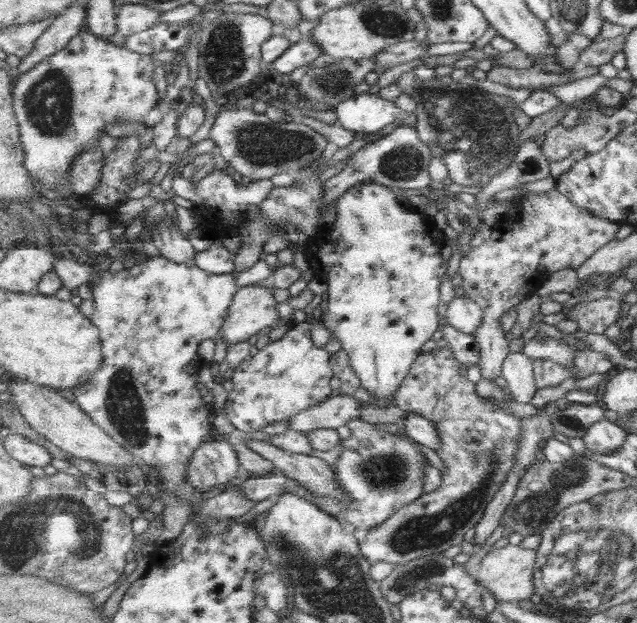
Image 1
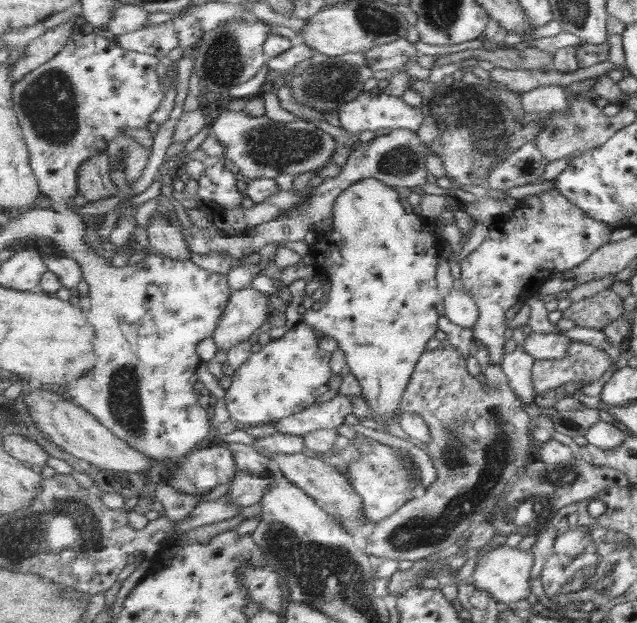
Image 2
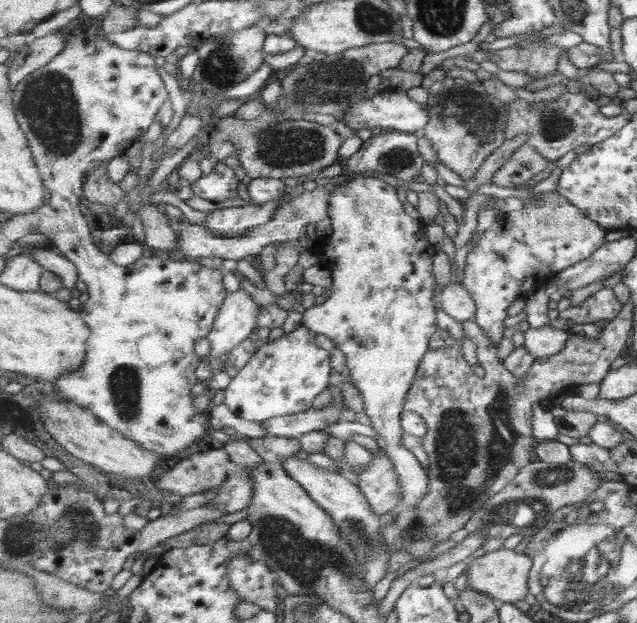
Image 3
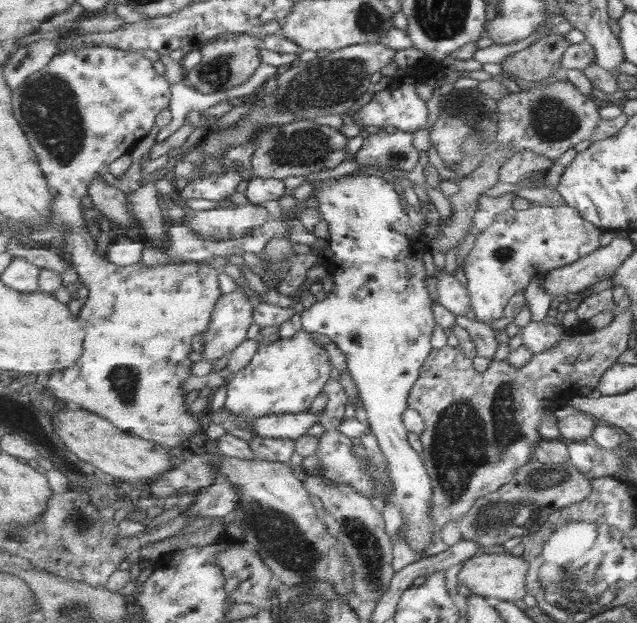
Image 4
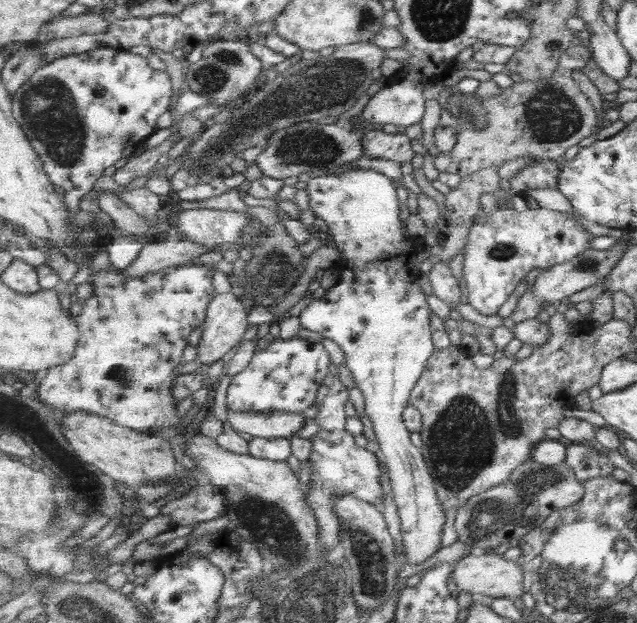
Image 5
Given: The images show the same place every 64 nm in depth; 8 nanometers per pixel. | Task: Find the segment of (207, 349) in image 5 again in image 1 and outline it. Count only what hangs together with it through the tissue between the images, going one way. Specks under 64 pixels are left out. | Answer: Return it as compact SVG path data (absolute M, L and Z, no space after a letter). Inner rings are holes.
M245 286L237 290L229 312L219 334L219 338L224 338L227 346L264 333L277 326L280 320L273 292L258 286Z

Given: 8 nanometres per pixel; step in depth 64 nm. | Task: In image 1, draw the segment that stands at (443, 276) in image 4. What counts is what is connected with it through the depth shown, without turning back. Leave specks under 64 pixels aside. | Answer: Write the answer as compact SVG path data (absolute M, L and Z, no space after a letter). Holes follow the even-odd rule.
M465 295L462 296L462 298L456 298L453 296L451 302L449 302L447 306L446 322L465 334L475 335L479 326L482 325L483 319L483 308L481 308L477 302L469 299Z

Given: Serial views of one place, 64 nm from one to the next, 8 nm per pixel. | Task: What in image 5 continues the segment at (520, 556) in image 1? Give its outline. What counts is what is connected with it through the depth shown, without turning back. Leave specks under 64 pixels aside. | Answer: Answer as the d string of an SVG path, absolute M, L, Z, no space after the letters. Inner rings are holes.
M489 551L481 556L469 553L455 562L454 566L452 578L457 584L458 590L467 591L474 597L481 597L486 601L501 597L515 599L523 596L523 592L525 592L524 568L521 567L518 561L506 559L503 555Z

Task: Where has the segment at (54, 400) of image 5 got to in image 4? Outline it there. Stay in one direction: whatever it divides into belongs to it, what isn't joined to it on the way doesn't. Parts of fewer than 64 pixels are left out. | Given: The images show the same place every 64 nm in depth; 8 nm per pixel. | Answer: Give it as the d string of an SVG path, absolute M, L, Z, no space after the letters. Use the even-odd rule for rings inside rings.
M90 46L81 47L80 49L75 47L70 51L57 53L43 70L39 70L39 72L29 76L29 78L27 78L19 88L13 90L12 93L14 115L17 117L17 120L20 121L20 125L24 128L24 131L28 133L29 142L32 144L33 151L37 154L41 169L44 170L45 177L49 180L49 187L58 192L56 195L56 203L53 204L52 219L54 224L63 224L65 229L67 229L67 234L65 234L64 238L58 240L55 246L67 258L69 264L76 269L82 284L88 289L88 298L85 300L86 303L78 314L81 326L86 330L83 354L80 360L77 361L77 364L64 368L63 370L57 370L49 375L49 379L45 384L45 390L47 389L47 392L49 392L53 398L64 401L66 406L79 407L80 409L88 410L93 414L111 420L113 424L124 429L125 433L159 443L159 445L165 445L165 447L169 449L177 448L177 446L184 447L186 446L187 439L195 436L195 434L201 430L202 424L200 420L196 419L196 415L191 413L189 407L185 405L185 401L188 400L189 397L185 393L185 390L183 390L183 384L185 384L185 380L191 376L191 368L193 368L193 362L189 360L189 354L191 354L193 350L191 344L193 344L193 338L195 338L197 334L203 335L206 331L209 331L213 311L216 310L217 301L221 299L221 294L223 294L219 280L221 269L209 262L173 262L150 267L141 261L131 266L117 266L117 264L113 264L107 256L104 257L104 254L97 250L97 244L94 240L95 233L92 230L92 226L83 220L84 209L83 204L81 204L83 198L88 196L89 186L93 184L93 180L101 178L101 174L107 172L109 166L111 166L115 160L118 160L126 153L130 154L137 142L153 130L155 120L157 120L157 114L161 114L161 110L169 108L172 102L171 83L167 82L164 74L156 71L154 62L143 56L140 51L127 51L110 46Z

